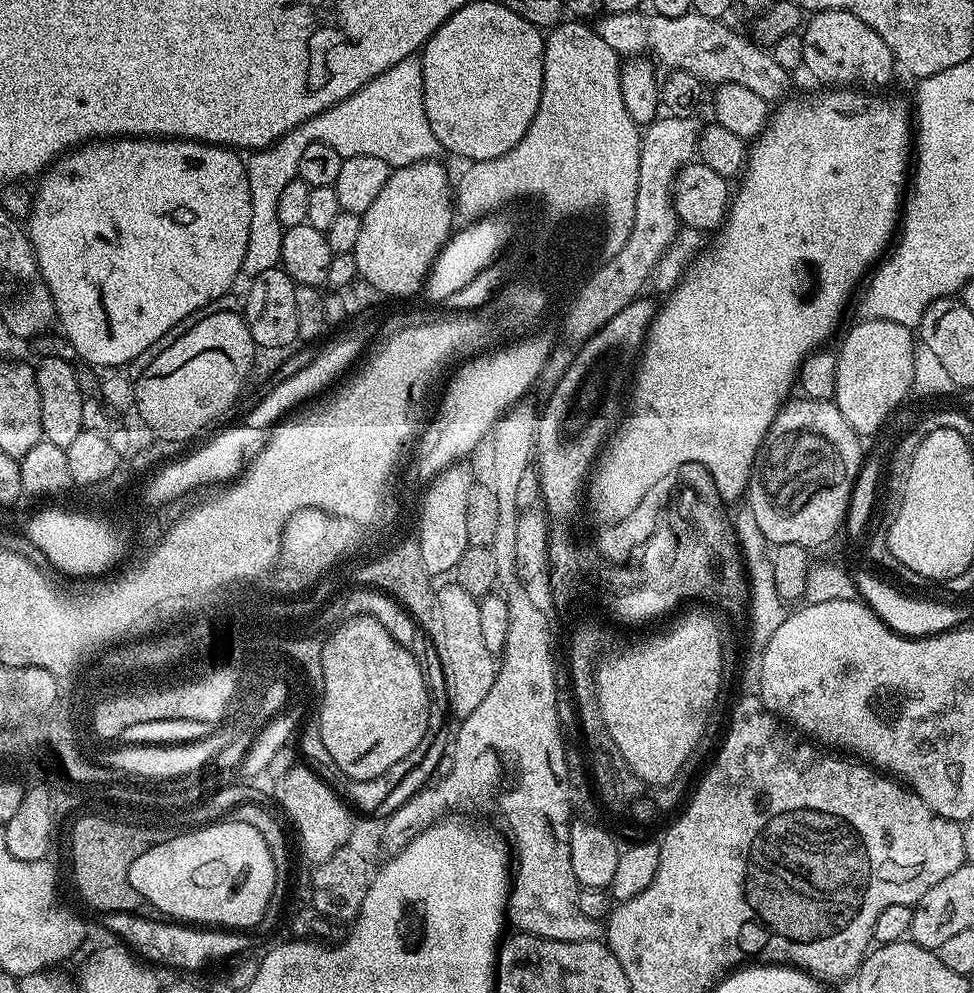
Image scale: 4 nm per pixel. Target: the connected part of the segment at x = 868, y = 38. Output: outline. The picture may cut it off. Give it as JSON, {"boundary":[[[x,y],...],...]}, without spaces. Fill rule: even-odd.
{"boundary":[[[822,10],[807,17],[802,28],[803,67],[824,86],[863,86],[868,90],[884,90],[892,80],[897,62],[890,46],[862,18],[854,18],[846,10]]]}

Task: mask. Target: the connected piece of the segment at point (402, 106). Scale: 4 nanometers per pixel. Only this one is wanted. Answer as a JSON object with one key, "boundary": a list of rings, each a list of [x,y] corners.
{"boundary":[[[409,58],[390,66],[390,70],[378,74],[370,82],[366,82],[366,86],[362,86],[333,108],[320,112],[298,128],[291,128],[272,147],[253,151],[249,155],[252,157],[247,157],[252,217],[242,269],[245,277],[257,276],[262,274],[262,270],[270,270],[280,264],[285,229],[276,217],[278,197],[286,187],[286,182],[297,179],[298,158],[302,158],[302,150],[306,150],[306,146],[311,144],[330,146],[345,158],[382,158],[382,162],[386,162],[392,170],[416,164],[419,160],[436,160],[442,149],[426,118],[423,63],[419,59]]]}

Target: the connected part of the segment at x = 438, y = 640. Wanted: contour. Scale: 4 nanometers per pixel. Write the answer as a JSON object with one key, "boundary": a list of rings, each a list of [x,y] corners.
{"boundary":[[[448,582],[436,588],[434,606],[437,607],[434,617],[436,631],[432,636],[432,645],[438,654],[438,662],[442,662],[442,678],[451,715],[463,718],[474,714],[474,710],[478,710],[478,706],[485,701],[486,694],[490,694],[498,660],[490,654],[490,650],[486,650],[486,642],[482,638],[478,618],[480,600],[477,597],[466,594],[466,590],[455,582]]]}

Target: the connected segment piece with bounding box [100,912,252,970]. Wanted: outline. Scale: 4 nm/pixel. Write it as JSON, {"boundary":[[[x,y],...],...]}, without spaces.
{"boundary":[[[105,912],[101,915],[103,926],[110,930],[119,941],[145,961],[161,966],[174,966],[182,970],[198,970],[204,967],[211,959],[224,960],[241,955],[244,950],[252,946],[249,933],[221,928],[205,928],[191,926],[182,922],[175,922],[164,918],[144,917],[141,913]]]}

